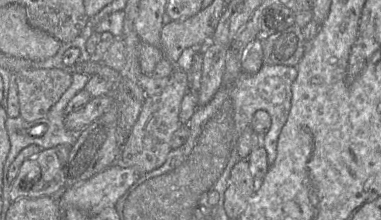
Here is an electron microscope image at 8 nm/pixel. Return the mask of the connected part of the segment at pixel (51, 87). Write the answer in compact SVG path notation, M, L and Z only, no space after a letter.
M58 68L16 72L20 116L28 122L46 117L71 82L72 74Z

